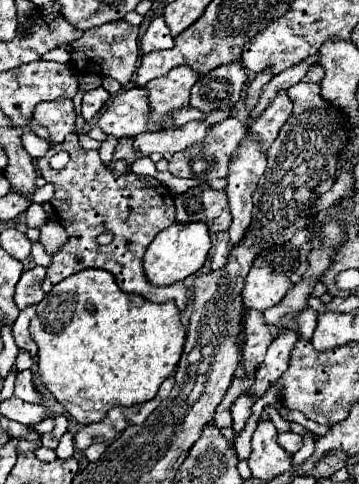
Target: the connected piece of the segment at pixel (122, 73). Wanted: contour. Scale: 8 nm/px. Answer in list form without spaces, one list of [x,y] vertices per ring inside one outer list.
[[[118,20],[118,22],[98,26],[98,28],[90,28],[90,36],[82,36],[76,42],[62,44],[62,48],[70,54],[70,58],[74,62],[74,68],[78,72],[112,76],[122,86],[126,86],[137,69],[140,57],[138,36],[139,26],[132,26],[126,20]]]

